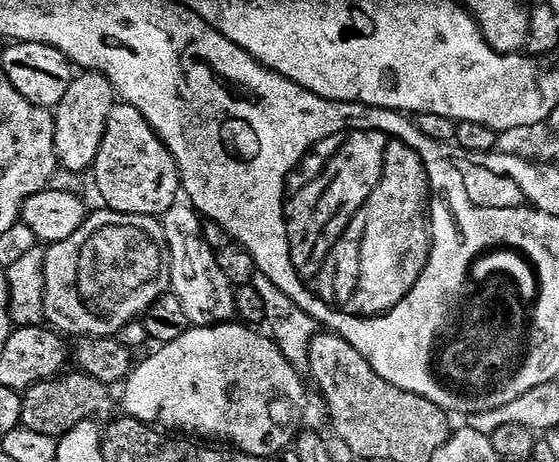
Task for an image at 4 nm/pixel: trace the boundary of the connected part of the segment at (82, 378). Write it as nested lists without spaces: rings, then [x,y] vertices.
[[[66,370],[59,375],[51,376],[49,380],[32,382],[32,386],[21,389],[20,418],[22,426],[57,438],[63,436],[68,430],[72,430],[72,426],[76,426],[80,422],[94,420],[99,418],[98,416],[107,415],[106,417],[109,417],[111,415],[111,389],[84,371],[70,371]]]

